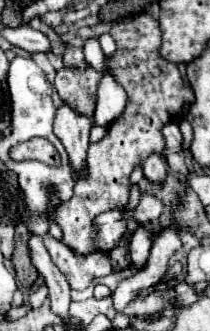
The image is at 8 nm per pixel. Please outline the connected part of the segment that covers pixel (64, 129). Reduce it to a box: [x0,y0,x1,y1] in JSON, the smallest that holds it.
[55,103,91,179]

